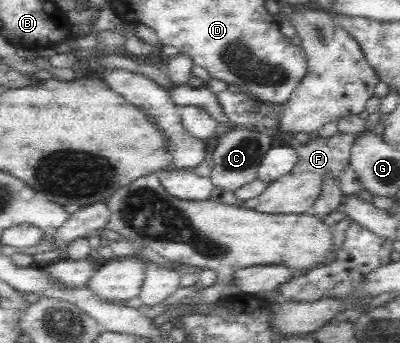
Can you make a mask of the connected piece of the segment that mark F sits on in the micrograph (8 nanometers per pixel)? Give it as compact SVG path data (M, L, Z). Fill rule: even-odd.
M379 112L375 114L364 115L365 126L361 131L356 133L345 133L337 131L330 137L316 137L308 139L305 143L293 145L293 150L297 154L295 167L277 181L268 184L265 191L257 197L244 201L243 204L249 209L269 214L307 214L315 205L317 198L321 195L322 185L333 178L337 180L343 175L345 168L350 163L350 151L352 150L355 140L367 132L372 132L375 126L381 123L382 116Z

